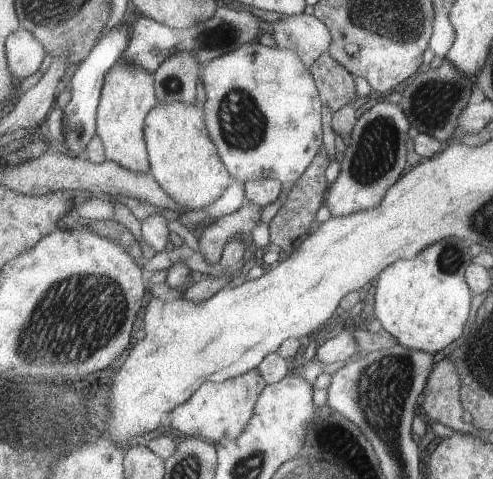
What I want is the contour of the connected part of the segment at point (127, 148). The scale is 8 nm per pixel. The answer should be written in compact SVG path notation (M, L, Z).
M119 60L107 73L102 90L101 102L97 111L97 132L103 140L107 160L145 174L150 172L151 163L146 141L146 119L149 112L159 104L156 80L153 72L147 72L143 66L137 66L129 60Z

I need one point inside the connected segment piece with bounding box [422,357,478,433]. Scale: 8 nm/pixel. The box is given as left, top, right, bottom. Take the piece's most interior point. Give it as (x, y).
(443, 403)

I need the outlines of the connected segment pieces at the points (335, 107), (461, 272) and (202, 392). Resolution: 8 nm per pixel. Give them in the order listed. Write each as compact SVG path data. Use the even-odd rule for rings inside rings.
M329 51L321 54L311 71L320 88L324 105L333 113L337 113L347 104L353 104L359 98L355 90L356 76L335 60Z
M451 236L428 246L411 260L393 262L378 276L374 314L398 344L437 354L451 348L461 336L477 300L467 277L468 266L475 264L476 257L469 254L471 245L473 242Z
M253 368L245 374L226 380L222 383L207 382L187 402L180 404L170 413L170 428L177 429L185 435L203 436L211 442L223 438L239 438L253 418L257 400L261 392L269 386L259 368Z

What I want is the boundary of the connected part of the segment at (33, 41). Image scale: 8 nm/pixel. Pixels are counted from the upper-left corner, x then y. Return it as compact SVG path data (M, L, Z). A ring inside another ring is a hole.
M22 27L9 36L6 51L13 76L21 79L37 74L48 53L39 38Z

